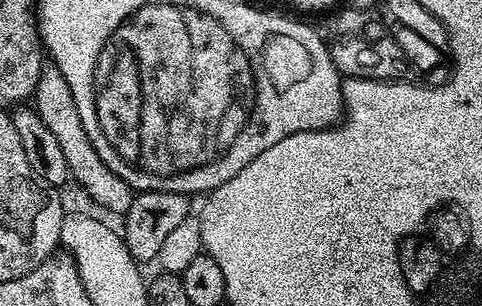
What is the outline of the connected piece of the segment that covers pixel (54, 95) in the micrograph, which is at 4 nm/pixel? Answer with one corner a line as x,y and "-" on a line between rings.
53,65
43,66
42,76
36,85
32,96
32,106
38,112
40,121
48,125
48,130
56,136
60,144
60,153
64,153
64,161
70,170
69,178
75,179
80,186
86,190
86,195
98,207
118,217
125,216
126,211
132,205
135,197
135,190
129,187
96,153
92,141
88,141
88,133
84,129
84,121
80,121
80,113
76,109
76,101
72,97
72,89
68,89
68,81
60,73
60,69

